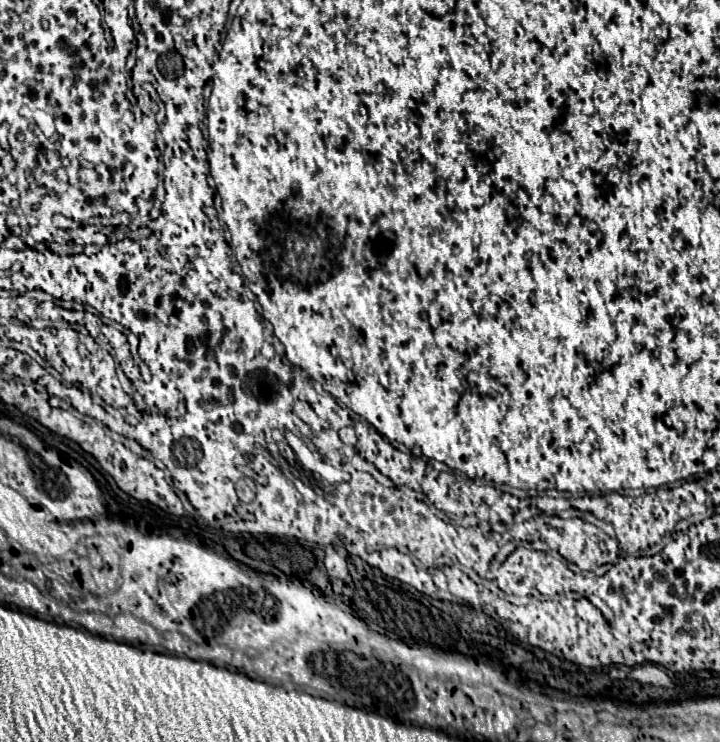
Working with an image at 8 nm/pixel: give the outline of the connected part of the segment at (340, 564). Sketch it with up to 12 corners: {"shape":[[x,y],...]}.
{"shape":[[332,547],[326,549],[326,569],[332,577],[344,579],[348,563]]}

